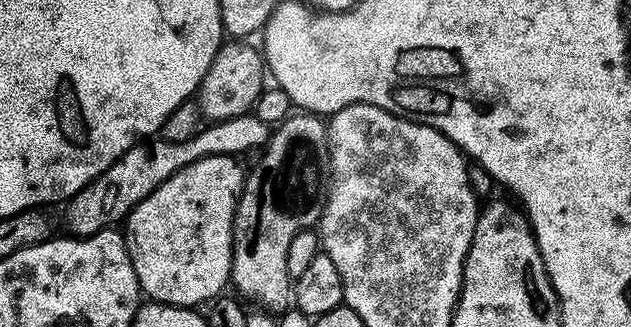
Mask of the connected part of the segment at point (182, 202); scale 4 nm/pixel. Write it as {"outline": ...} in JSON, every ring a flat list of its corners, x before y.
{"outline":[[222,155,198,159,194,163,182,167,174,175,170,175,170,179,166,179,166,183,162,183,153,193,146,195,146,199,142,199,142,203,135,205,131,213,128,214,122,225,124,246,128,248,130,263,134,267,134,275,138,275,140,292,145,298,159,301,161,305,200,307,200,304,203,306,205,303,211,302,229,288,232,275,232,224,236,218,236,203,240,199,240,192,244,190,246,176,245,166,240,166,238,162,236,157,223,157]]}

